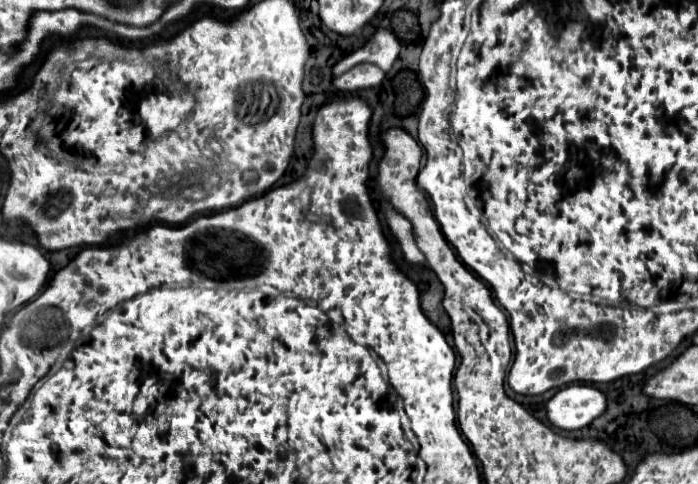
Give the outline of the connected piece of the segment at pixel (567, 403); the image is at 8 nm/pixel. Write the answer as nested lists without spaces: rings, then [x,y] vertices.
[[[587,384],[561,388],[545,406],[551,426],[561,430],[581,430],[607,408],[605,394]]]

